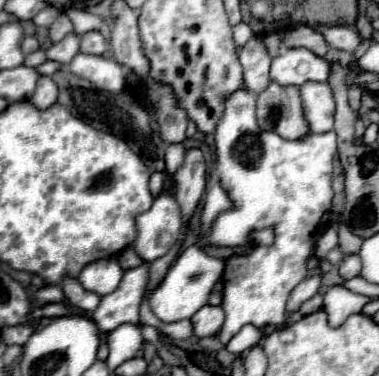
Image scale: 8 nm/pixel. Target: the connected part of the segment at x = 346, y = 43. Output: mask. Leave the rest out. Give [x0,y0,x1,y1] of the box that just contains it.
[313,26,363,52]

